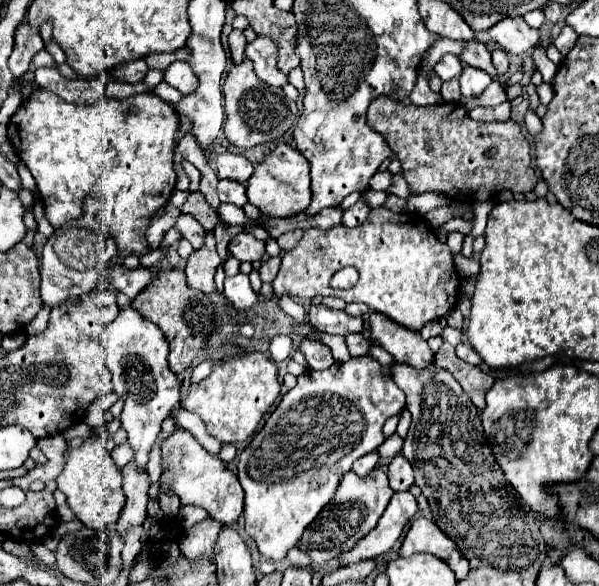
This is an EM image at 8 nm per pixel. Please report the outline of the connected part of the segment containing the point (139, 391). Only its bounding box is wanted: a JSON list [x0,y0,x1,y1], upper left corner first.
[107,306,179,470]

